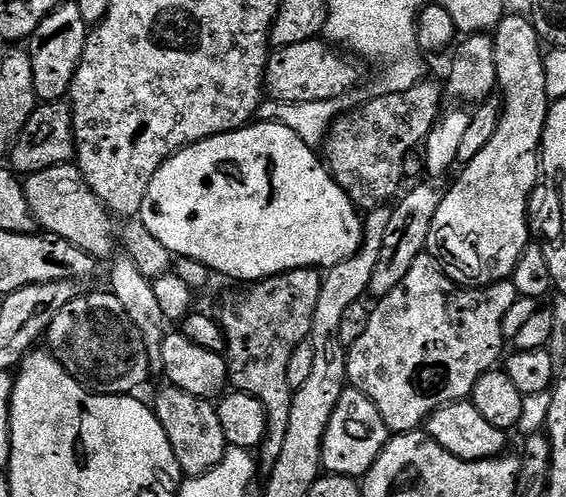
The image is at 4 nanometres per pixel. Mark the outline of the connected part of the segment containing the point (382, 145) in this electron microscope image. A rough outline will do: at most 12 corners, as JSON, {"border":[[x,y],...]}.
{"border":[[445,90],[344,109],[321,147],[360,211],[396,201]]}

